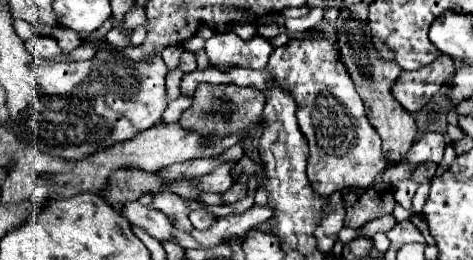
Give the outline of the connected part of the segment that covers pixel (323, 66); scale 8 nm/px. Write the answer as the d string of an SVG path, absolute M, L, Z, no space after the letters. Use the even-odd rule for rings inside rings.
M322 20L316 28L308 30L306 40L290 40L286 46L274 48L268 64L262 70L234 68L226 74L214 68L194 70L190 74L184 74L180 82L182 96L192 96L200 82L222 84L232 80L236 86L254 84L254 88L258 90L280 86L284 92L292 94L298 108L298 128L310 148L306 174L312 190L322 196L330 196L338 190L366 190L372 186L376 176L386 170L388 164L384 164L380 136L376 136L376 132L372 132L372 126L368 124L364 104L344 64L340 62L340 54L334 50L332 36L336 36L332 24Z

